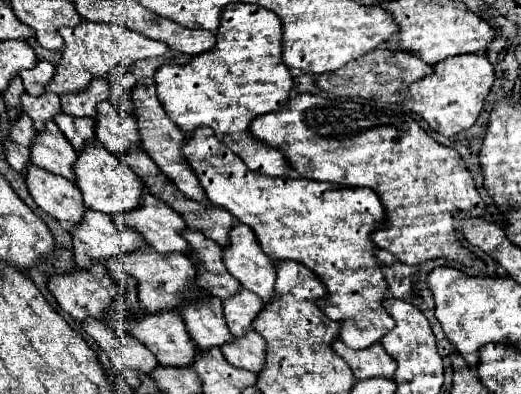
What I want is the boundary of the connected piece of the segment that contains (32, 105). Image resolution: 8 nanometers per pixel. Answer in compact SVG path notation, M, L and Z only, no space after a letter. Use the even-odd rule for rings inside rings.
M23 94L21 104L23 104L23 110L33 118L37 132L45 130L45 122L55 120L55 116L61 112L57 94L43 94L43 96L37 96L37 98Z

